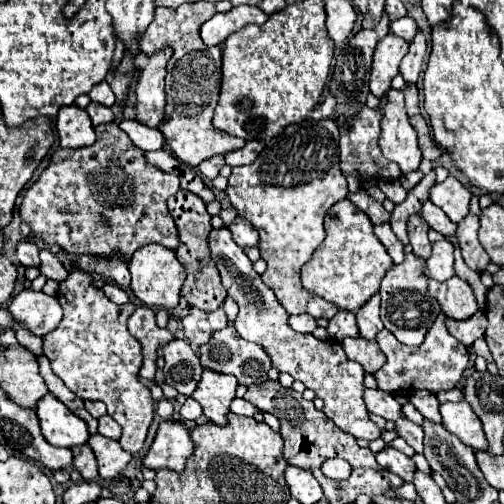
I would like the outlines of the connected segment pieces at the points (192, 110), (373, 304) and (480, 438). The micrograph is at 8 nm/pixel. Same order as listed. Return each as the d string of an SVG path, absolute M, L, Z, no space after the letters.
M212 2L182 4L178 8L156 8L154 20L138 36L138 48L146 56L152 56L164 48L172 48L174 52L166 68L166 120L160 126L160 132L164 134L172 154L190 166L198 166L210 156L226 154L246 144L244 140L212 126L212 116L222 82L222 50L220 46L210 48L202 42L200 26L214 14L216 8Z
M372 296L358 312L356 312L360 336L366 340L374 340L376 334L384 328L380 320L380 296Z
M466 400L460 402L446 402L440 406L442 424L448 432L458 436L466 446L474 450L486 450L488 442L480 424L480 418L474 414Z

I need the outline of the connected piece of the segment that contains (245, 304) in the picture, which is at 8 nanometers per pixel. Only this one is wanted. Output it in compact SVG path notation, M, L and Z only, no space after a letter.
M226 226L212 228L212 232L208 236L208 246L210 246L212 260L216 262L216 268L222 276L222 284L224 284L228 296L240 308L240 312L234 320L238 334L248 342L260 344L266 350L266 354L270 356L274 368L278 368L280 372L288 372L294 380L300 380L300 382L304 382L306 388L314 390L316 396L324 400L324 412L344 432L350 432L354 438L364 438L368 442L378 438L382 432L370 420L370 414L362 400L362 392L364 392L362 366L346 358L340 342L318 340L312 334L300 334L290 328L290 324L288 324L290 314L276 300L274 292L262 282L260 274L252 268L250 258L232 240L232 232Z

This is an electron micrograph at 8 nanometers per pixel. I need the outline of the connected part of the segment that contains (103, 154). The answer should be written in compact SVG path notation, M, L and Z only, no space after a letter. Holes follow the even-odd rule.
M108 122L108 124L100 124L96 126L96 142L92 146L86 148L76 148L76 150L68 150L68 148L58 148L48 164L48 168L40 174L40 178L26 190L24 200L20 204L20 218L22 222L30 224L32 234L36 236L36 240L50 244L50 246L60 246L62 250L70 252L70 254L98 254L98 256L106 256L112 250L122 250L122 254L126 258L130 258L134 254L134 250L138 250L144 244L156 242L162 244L166 248L176 248L178 244L178 232L176 232L176 224L166 208L166 200L168 196L176 194L180 188L178 178L172 174L164 174L158 168L152 168L152 164L146 162L144 152L132 144L132 140L128 140L128 136L118 128L116 122ZM122 190L132 190L132 200L126 202L116 202L116 204L108 204L106 200L110 200L112 192L116 192L116 198L122 196ZM100 214L104 214L110 220L110 226L102 226L100 224Z

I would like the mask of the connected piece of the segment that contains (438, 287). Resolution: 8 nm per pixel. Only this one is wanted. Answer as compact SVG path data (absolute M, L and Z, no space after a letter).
M452 276L446 282L430 280L428 282L428 292L438 300L442 312L448 318L466 320L478 310L472 288L464 280L460 280L458 276Z

